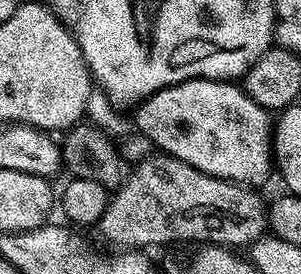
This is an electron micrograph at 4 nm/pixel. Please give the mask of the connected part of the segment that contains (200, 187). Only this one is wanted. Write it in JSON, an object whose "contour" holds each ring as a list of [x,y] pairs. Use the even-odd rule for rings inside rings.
{"contour":[[[155,152],[136,161],[123,185],[110,195],[97,230],[111,242],[123,238],[122,245],[127,248],[159,246],[162,242],[247,248],[269,230],[268,203],[259,193],[227,178],[209,176],[172,154]]]}

